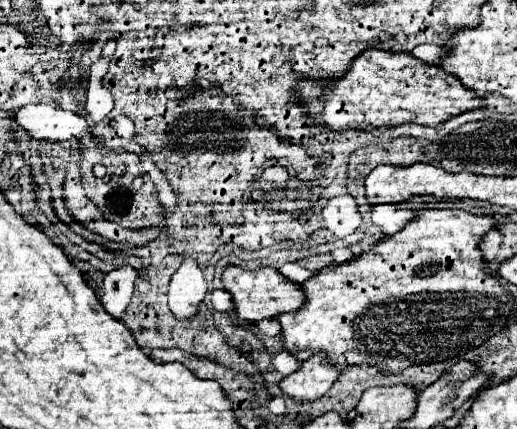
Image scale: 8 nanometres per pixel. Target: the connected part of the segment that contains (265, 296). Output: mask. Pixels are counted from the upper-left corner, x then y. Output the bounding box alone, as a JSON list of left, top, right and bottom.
[221,265,305,323]

